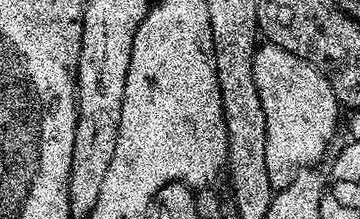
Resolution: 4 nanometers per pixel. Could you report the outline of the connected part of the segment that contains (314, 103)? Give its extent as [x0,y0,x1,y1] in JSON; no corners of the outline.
[253,42,341,190]

